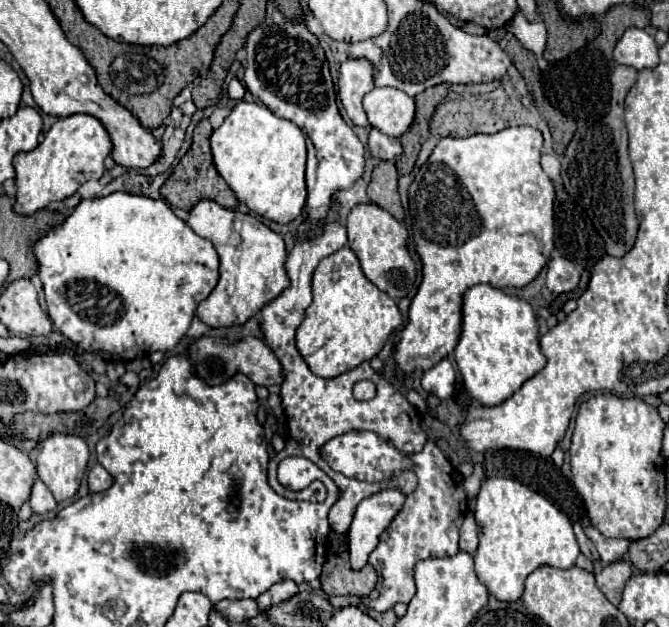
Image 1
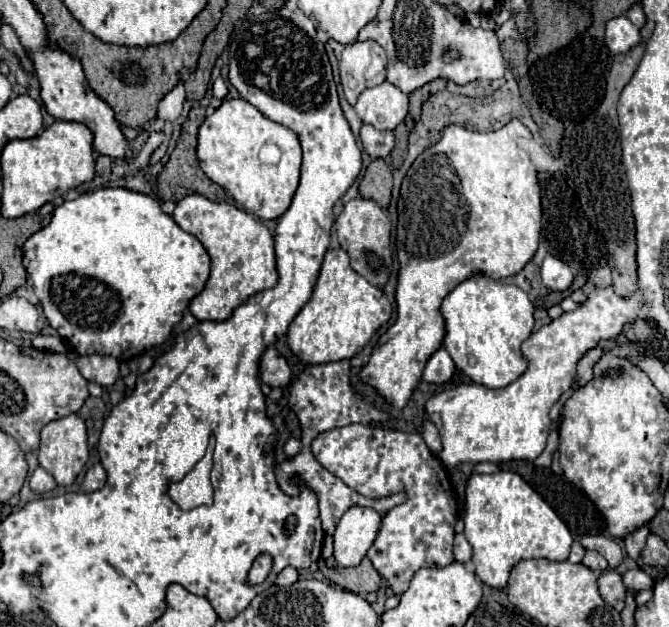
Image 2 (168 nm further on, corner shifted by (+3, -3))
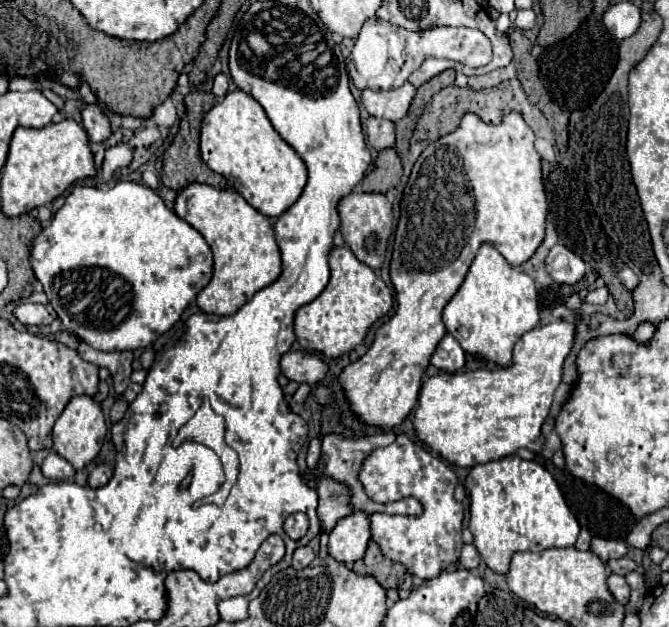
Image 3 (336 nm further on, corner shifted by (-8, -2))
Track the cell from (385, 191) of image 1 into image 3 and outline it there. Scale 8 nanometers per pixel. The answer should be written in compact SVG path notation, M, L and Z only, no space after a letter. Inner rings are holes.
M382 149L374 169L362 179L362 189L364 191L374 191L374 193L386 193L390 187L396 187L402 177L402 163L400 157L394 149Z

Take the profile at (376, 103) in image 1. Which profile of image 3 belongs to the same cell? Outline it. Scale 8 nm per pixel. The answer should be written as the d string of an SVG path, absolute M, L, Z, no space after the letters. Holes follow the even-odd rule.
M404 83L402 87L390 89L390 91L362 91L362 105L366 111L374 117L388 119L388 121L400 121L412 103L412 97L416 93L416 87L412 83Z

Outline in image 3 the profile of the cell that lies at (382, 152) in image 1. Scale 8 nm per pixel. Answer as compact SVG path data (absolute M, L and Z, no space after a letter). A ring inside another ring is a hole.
M368 117L366 121L366 137L368 143L380 151L386 147L394 147L394 123L388 119L378 119L378 117Z

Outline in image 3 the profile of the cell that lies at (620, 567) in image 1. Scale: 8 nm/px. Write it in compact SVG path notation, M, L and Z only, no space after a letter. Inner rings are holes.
M612 573L608 577L608 589L616 597L618 603L622 603L622 605L628 603L628 599L630 599L630 587L628 587L628 583L626 583L626 579L622 575Z

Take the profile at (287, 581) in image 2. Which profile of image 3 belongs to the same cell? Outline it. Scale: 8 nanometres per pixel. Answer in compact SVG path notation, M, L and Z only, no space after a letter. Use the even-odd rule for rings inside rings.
M310 545L296 547L294 557L292 557L292 567L294 567L294 569L304 569L304 567L308 567L314 559L316 559L316 555L314 555L314 551L312 551Z

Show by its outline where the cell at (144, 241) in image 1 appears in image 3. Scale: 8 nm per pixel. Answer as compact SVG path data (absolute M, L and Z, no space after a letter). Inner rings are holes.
M134 181L104 191L76 185L52 223L34 240L30 263L66 331L98 351L148 347L180 319L188 303L212 279L212 251L204 237L170 211L148 185Z

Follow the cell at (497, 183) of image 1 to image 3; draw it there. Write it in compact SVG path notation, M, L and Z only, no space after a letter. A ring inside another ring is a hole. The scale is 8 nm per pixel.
M466 113L456 131L440 137L422 151L404 187L400 221L394 233L390 279L396 289L396 313L376 329L366 355L344 367L338 377L354 417L364 425L380 429L392 429L408 417L418 401L422 375L430 363L430 355L446 333L442 309L462 285L478 247L482 243L492 243L510 265L522 265L534 255L544 239L546 207L540 155L534 149L534 133L520 113L506 113L496 125L484 123L474 113Z

